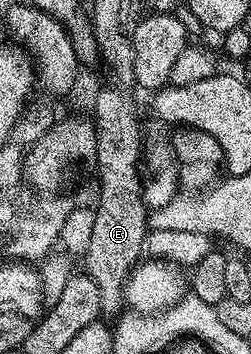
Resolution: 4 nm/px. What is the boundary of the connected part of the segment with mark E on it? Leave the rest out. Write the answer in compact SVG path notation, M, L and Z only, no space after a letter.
M103 89L95 97L95 124L97 147L96 166L99 171L99 206L91 221L91 234L87 237L87 254L83 257L86 276L97 283L101 291L101 314L104 318L114 318L125 309L124 289L130 275L134 272L145 253L147 243L148 208L143 202L144 178L139 177L139 156L143 153L143 137L139 134L139 117L135 114L135 101L123 89Z

